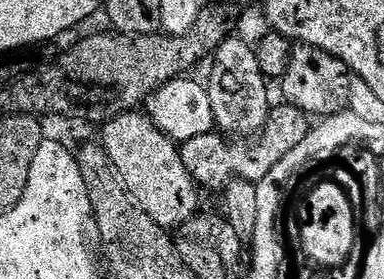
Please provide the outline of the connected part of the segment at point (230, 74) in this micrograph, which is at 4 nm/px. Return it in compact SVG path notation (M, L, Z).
M228 37L215 50L210 60L211 83L206 84L209 105L213 105L215 126L224 136L243 137L239 135L258 136L271 115L273 100L267 92L268 80L263 78L261 65L257 65L254 46L243 39Z

